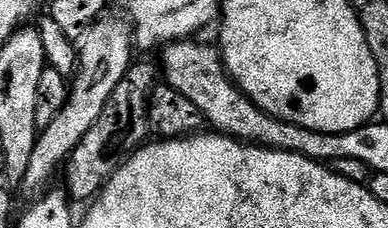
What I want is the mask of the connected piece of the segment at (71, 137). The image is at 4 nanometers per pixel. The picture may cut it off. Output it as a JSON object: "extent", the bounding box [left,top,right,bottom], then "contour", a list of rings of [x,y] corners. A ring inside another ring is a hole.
{"extent":[21,16,135,189],"contour":[[[104,16],[97,20],[81,39],[78,51],[78,66],[75,73],[68,101],[64,108],[53,118],[52,123],[41,129],[35,148],[32,150],[31,162],[22,177],[21,189],[45,189],[52,174],[66,162],[88,130],[96,124],[104,106],[106,106],[114,88],[127,74],[133,63],[135,47],[133,23],[127,17]]]}

